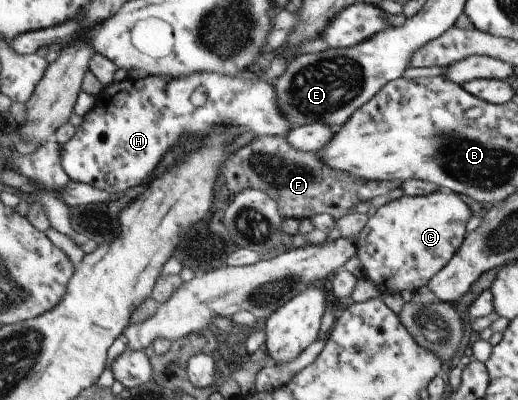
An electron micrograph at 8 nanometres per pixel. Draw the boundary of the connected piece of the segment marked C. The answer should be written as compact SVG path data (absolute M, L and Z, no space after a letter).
M439 190L427 196L409 197L403 195L390 200L372 211L371 217L362 228L358 238L358 260L362 266L363 276L371 279L383 294L400 293L401 290L414 292L427 285L436 273L444 268L449 259L465 238L465 224L471 215L464 197L458 193Z

